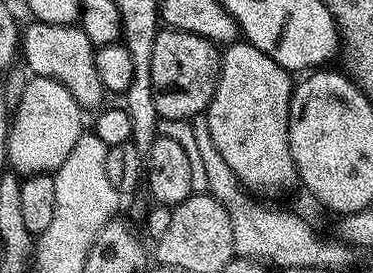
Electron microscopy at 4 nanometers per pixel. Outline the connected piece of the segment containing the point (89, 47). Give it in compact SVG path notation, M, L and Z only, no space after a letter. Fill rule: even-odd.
M31 20L29 24L20 33L20 53L24 61L26 57L25 68L35 77L56 79L56 83L68 87L68 91L72 91L72 99L76 99L83 110L97 110L103 104L101 101L107 100L108 94L104 83L100 83L94 58L96 46L88 39L88 35L84 35L77 24L57 25L35 20Z

